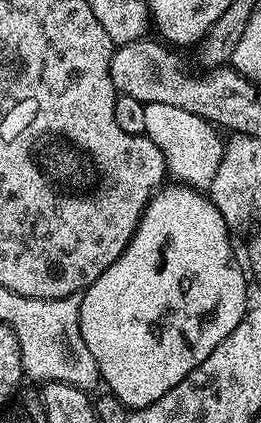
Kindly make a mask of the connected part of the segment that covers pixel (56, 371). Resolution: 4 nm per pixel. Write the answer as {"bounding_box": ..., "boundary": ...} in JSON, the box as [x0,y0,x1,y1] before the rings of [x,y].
{"bounding_box":[18,297,88,383],"boundary":[[[21,297],[20,304],[20,325],[18,332],[20,334],[20,354],[22,355],[22,367],[24,368],[24,377],[47,383],[50,381],[65,380],[64,365],[72,361],[72,353],[87,354],[88,348],[80,334],[80,297],[56,297],[52,301],[41,301],[38,297]]]}

